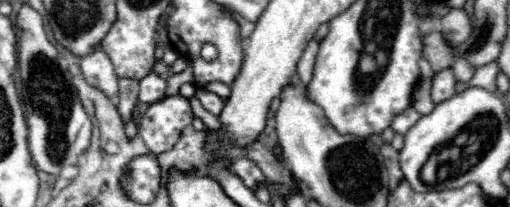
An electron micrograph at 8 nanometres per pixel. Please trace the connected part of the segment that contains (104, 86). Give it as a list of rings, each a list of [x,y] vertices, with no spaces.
[[[94,47],[92,53],[84,55],[80,61],[80,67],[82,67],[84,79],[90,85],[102,89],[108,97],[114,97],[118,93],[118,77],[114,73],[112,61],[108,59],[102,47]]]

